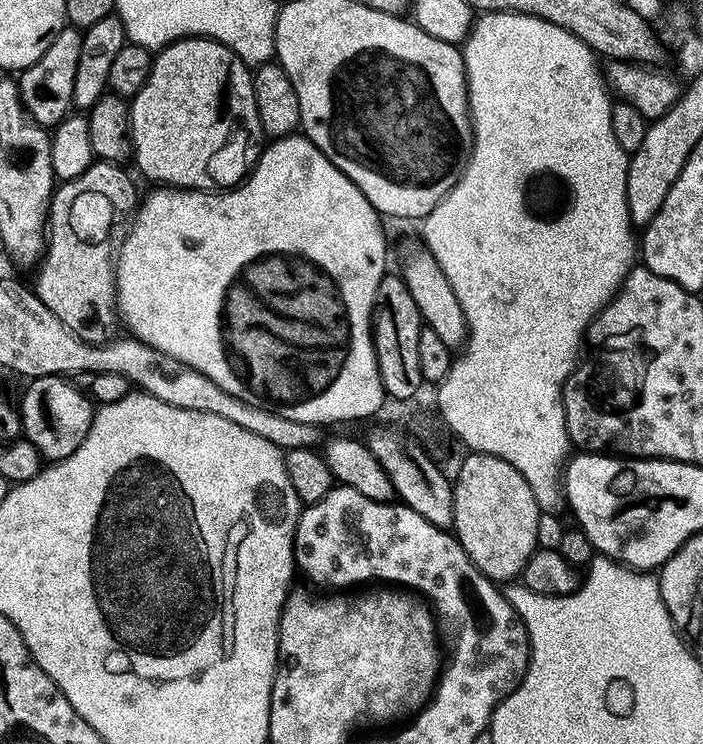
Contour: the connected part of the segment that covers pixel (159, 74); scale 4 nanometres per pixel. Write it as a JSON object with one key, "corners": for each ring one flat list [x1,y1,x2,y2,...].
{"corners":[[187,36,184,40,175,40,173,44,167,44,165,48,155,53,152,61,152,69,146,78,146,82,136,91,136,95,130,100,130,119,132,121,132,154,131,159,136,160,136,168,151,183,156,186,170,188,194,188,197,190,227,190,235,188,247,177,256,164,262,151,262,133,260,119,258,118,258,106,254,102,254,86,252,85,252,72,249,65,240,57,232,53,232,49,216,40,210,40,202,36]]}

